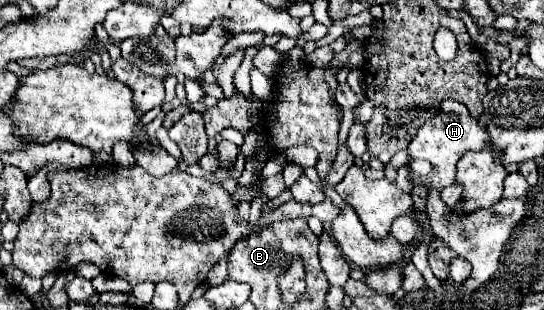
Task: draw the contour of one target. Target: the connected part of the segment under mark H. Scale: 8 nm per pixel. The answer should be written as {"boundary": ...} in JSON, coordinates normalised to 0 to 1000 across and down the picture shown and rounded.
{"boundary":[[[816,323],[813,329],[813,348],[805,368],[798,368],[790,387],[783,387],[768,432],[750,458],[750,523],[746,535],[757,523],[757,516],[787,516],[794,529],[794,555],[787,568],[765,568],[761,555],[750,555],[750,581],[761,594],[761,600],[783,600],[783,606],[794,606],[794,613],[813,613],[820,600],[827,600],[835,587],[835,568],[838,568],[838,523],[846,516],[846,503],[860,484],[886,484],[897,471],[897,426],[886,400],[879,400],[879,387],[871,387],[860,361],[860,348],[853,335],[842,335],[838,323]]]}

